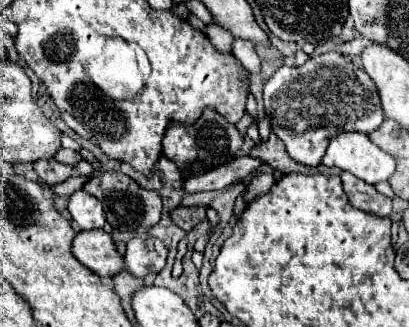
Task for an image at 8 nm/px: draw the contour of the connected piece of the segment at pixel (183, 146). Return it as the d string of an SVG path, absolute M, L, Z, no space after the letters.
M204 109L204 113L200 115L200 121L196 121L196 125L168 125L164 139L162 139L164 155L170 157L172 161L176 161L178 169L182 169L190 161L208 161L210 167L220 161L228 163L228 161L232 161L232 157L240 145L242 145L242 135L238 133L238 129L232 123L224 121L224 117L220 117L220 113L216 113L216 109Z

